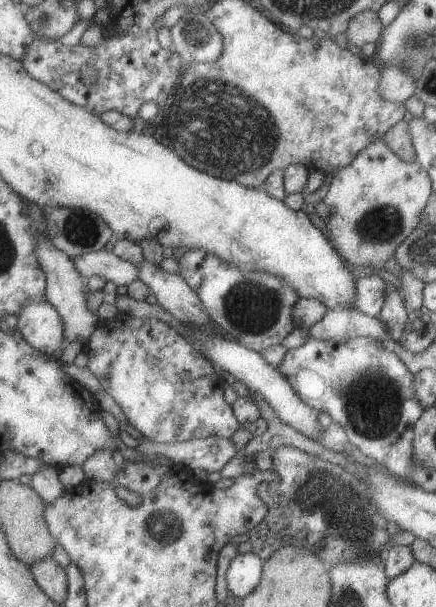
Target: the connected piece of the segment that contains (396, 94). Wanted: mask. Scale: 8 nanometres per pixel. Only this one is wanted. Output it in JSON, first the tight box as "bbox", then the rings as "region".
{"bbox":[378,64,415,103],"region":[[[390,64],[390,66],[383,66],[380,72],[380,82],[378,82],[378,89],[380,96],[388,102],[404,103],[414,93],[415,79],[404,72],[400,66]]]}

